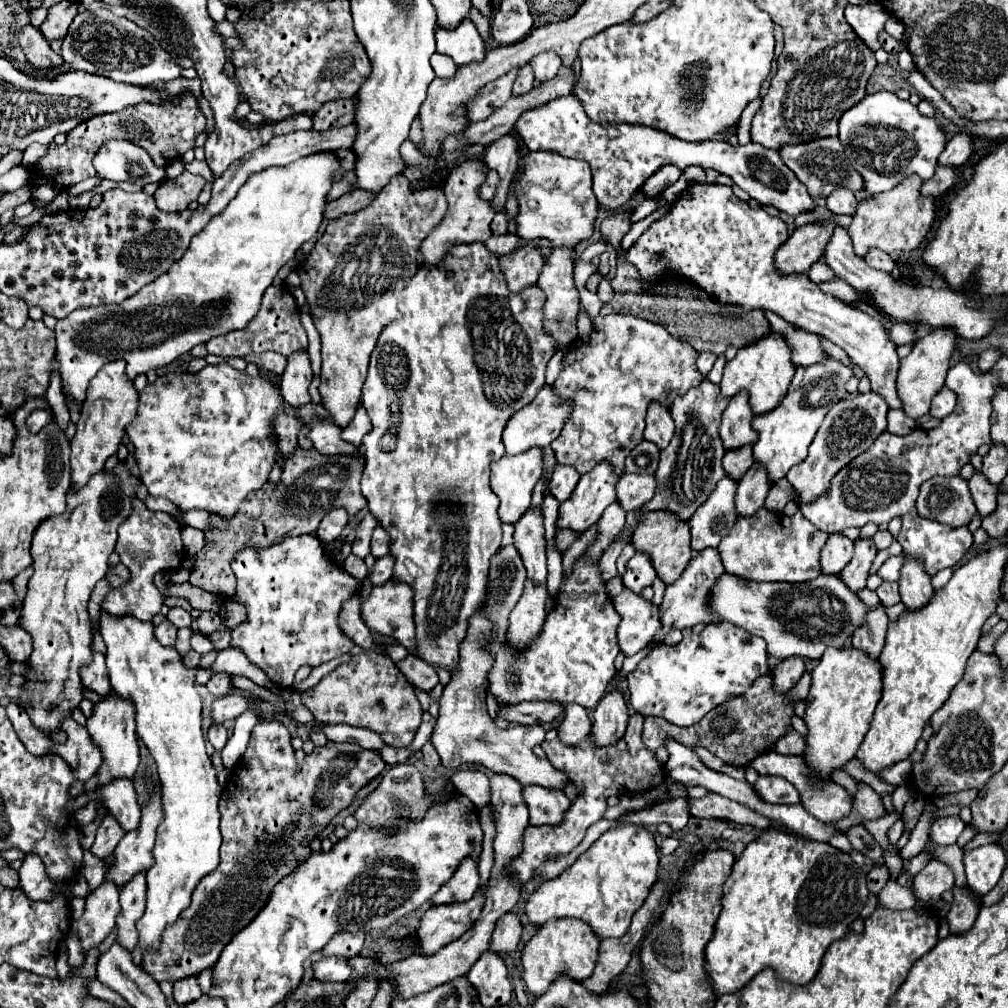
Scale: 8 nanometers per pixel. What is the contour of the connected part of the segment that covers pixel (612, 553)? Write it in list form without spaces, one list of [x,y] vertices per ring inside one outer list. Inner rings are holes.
[[[624,535],[616,545],[610,545],[604,551],[604,555],[602,555],[600,563],[598,563],[598,569],[600,569],[604,581],[608,581],[608,579],[612,579],[616,575],[616,559],[618,559],[618,555],[620,555],[620,551],[622,551],[626,541],[630,541],[630,535]]]

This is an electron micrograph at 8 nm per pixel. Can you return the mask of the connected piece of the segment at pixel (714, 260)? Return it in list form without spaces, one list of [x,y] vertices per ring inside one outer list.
[[[692,183],[672,203],[672,211],[666,217],[654,221],[642,233],[642,237],[628,249],[628,261],[640,269],[642,279],[646,283],[650,283],[656,277],[662,277],[664,273],[680,275],[690,279],[704,291],[708,291],[710,297],[720,299],[720,303],[732,303],[744,309],[770,309],[778,313],[780,317],[784,317],[794,327],[828,337],[832,343],[842,347],[852,359],[852,363],[856,363],[870,377],[872,391],[882,395],[890,409],[900,409],[902,401],[896,391],[900,361],[898,361],[896,347],[890,341],[888,329],[884,329],[880,321],[868,317],[866,313],[854,309],[852,305],[846,305],[840,299],[824,293],[806,273],[792,273],[792,275],[780,273],[776,269],[774,257],[776,257],[776,251],[788,241],[788,237],[790,235],[788,235],[786,223],[780,217],[772,217],[762,209],[752,209],[746,201],[738,199],[730,187],[716,185],[716,183],[714,185]]]

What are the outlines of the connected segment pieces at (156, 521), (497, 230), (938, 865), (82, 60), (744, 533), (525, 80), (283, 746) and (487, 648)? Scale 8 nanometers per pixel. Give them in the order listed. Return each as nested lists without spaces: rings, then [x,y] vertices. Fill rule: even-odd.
[[[136,499],[132,517],[128,517],[128,521],[124,521],[118,529],[116,551],[120,553],[122,563],[130,569],[132,581],[108,593],[102,601],[102,609],[106,609],[112,615],[128,613],[140,619],[152,619],[156,613],[160,613],[160,607],[164,603],[164,595],[152,583],[152,577],[158,571],[170,571],[180,567],[182,553],[184,553],[182,525],[170,513],[152,513],[146,509],[146,505],[140,499]]]
[[[500,209],[498,213],[496,213],[496,217],[492,219],[492,233],[494,235],[502,235],[502,233],[506,233],[506,229],[508,229],[508,215],[506,215],[506,209]]]
[[[930,861],[912,883],[914,893],[920,901],[938,901],[940,895],[954,887],[954,873],[952,869],[942,861]]]
[[[80,9],[62,41],[60,55],[74,71],[96,73],[130,85],[172,81],[176,77],[182,77],[184,71],[184,67],[180,67],[164,47],[160,47],[160,41],[152,33],[148,33],[144,27],[138,27],[130,19],[108,13],[106,9]]]
[[[762,507],[760,511],[756,511],[750,517],[740,517],[740,521],[736,521],[732,531],[724,537],[724,541],[720,541],[718,551],[722,557],[722,565],[724,565],[726,573],[730,573],[730,575],[738,575],[744,579],[754,579],[754,581],[804,583],[804,581],[816,579],[822,573],[818,557],[820,557],[820,549],[826,543],[826,539],[828,539],[828,533],[816,529],[800,511],[792,517],[788,517],[784,513],[776,513],[776,511]]]
[[[524,65],[520,67],[518,71],[518,77],[516,77],[516,83],[514,83],[514,89],[512,89],[512,95],[518,97],[518,95],[524,95],[532,89],[532,83],[534,83],[534,73],[532,73],[532,67],[530,65]]]
[[[264,719],[254,727],[248,749],[242,755],[240,763],[232,769],[232,775],[224,789],[224,797],[220,801],[220,869],[200,881],[196,893],[192,895],[192,905],[180,915],[180,921],[176,921],[172,929],[164,931],[164,949],[160,949],[156,957],[144,957],[142,969],[148,971],[154,981],[160,983],[168,979],[174,983],[180,977],[188,977],[188,973],[200,973],[212,967],[218,961],[222,949],[228,945],[228,941],[240,929],[244,929],[252,921],[252,917],[256,917],[256,913],[260,913],[276,881],[280,881],[280,877],[286,877],[296,867],[300,855],[308,857],[310,841],[316,837],[316,833],[326,827],[338,811],[346,809],[352,803],[360,787],[364,787],[370,779],[374,779],[386,769],[386,763],[376,749],[362,749],[356,743],[334,741],[328,741],[324,747],[314,747],[314,753],[306,755],[304,763],[298,765],[291,741],[288,727],[276,719]]]
[[[514,545],[502,547],[490,561],[488,591],[482,609],[468,619],[468,631],[460,643],[460,659],[450,673],[450,683],[440,697],[440,715],[432,733],[432,743],[440,755],[442,765],[460,767],[462,763],[478,763],[494,773],[512,773],[524,785],[544,785],[550,789],[564,789],[568,775],[554,769],[550,761],[538,759],[532,747],[544,741],[546,731],[540,725],[516,725],[502,731],[486,709],[488,673],[494,665],[494,655],[506,643],[508,617],[520,599],[526,583],[526,569],[522,557]]]

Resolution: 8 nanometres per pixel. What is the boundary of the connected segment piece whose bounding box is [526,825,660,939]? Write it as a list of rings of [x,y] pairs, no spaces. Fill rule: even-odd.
[[[640,825],[608,829],[560,877],[546,881],[530,895],[526,903],[530,923],[540,927],[548,919],[580,917],[592,925],[600,939],[622,937],[630,929],[632,915],[642,907],[650,887],[656,883],[658,863],[658,845],[652,831]]]

